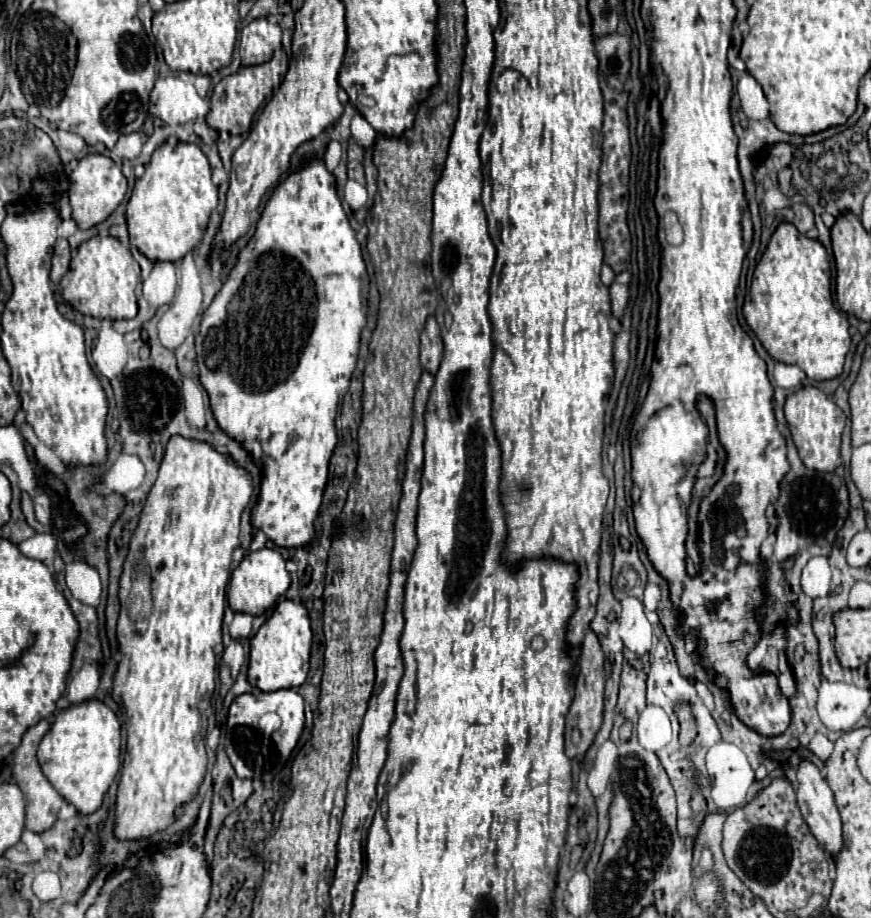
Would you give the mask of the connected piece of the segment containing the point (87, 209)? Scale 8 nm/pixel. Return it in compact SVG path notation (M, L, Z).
M85 155L69 175L69 201L73 209L73 219L79 225L79 229L91 229L93 225L105 221L123 201L125 193L127 179L121 173L121 167L105 155Z

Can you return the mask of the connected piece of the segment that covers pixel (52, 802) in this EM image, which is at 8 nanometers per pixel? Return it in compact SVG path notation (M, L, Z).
M43 719L43 721L39 721L37 725L33 725L33 727L23 735L21 745L19 745L19 747L15 749L15 753L13 753L13 779L15 779L15 783L21 787L25 799L27 799L25 827L27 827L29 831L35 831L35 833L43 833L43 831L47 831L47 829L53 827L53 823L57 821L57 813L59 813L59 809L61 809L61 805L63 805L63 801L65 801L65 799L57 793L57 789L49 783L49 779L41 773L39 763L37 763L37 755L35 755L39 743L41 743L41 739L43 739L45 733L49 731L49 727L51 727L49 719Z

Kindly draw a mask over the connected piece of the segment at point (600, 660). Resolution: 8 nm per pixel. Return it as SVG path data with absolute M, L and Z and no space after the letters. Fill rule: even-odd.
M589 629L581 643L581 665L579 665L579 677L577 677L577 685L575 685L575 699L571 703L571 709L567 715L567 727L565 727L565 753L569 759L583 759L583 755L591 747L597 731L601 729L603 691L605 691L605 653L599 645L597 635Z

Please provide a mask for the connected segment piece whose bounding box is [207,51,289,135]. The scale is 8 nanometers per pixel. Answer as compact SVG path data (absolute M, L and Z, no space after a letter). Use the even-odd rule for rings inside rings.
M279 51L273 55L273 59L269 63L263 63L257 67L241 67L237 73L223 77L213 89L211 111L207 113L207 125L217 131L227 131L231 135L247 133L259 105L263 101L267 101L273 95L275 87L279 87L283 81L283 77L287 73L287 65L289 65L287 53Z

